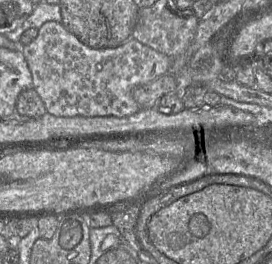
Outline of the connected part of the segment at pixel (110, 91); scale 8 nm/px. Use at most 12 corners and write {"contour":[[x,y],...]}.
{"contour":[[49,21],[22,47],[57,117],[126,117],[171,58],[83,44]]}

